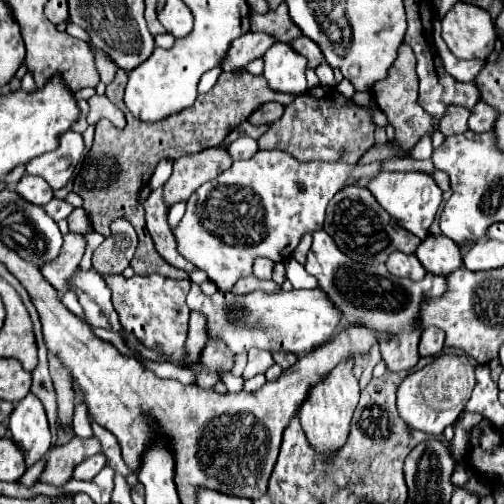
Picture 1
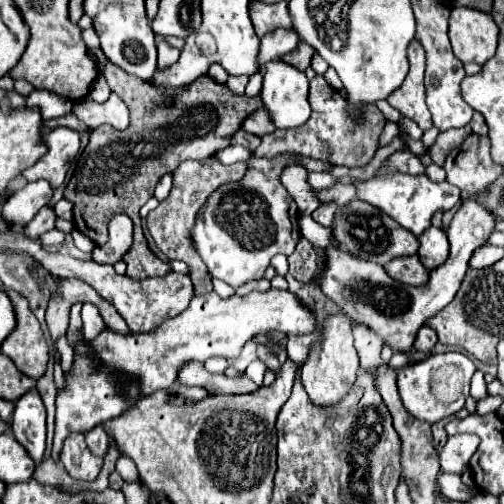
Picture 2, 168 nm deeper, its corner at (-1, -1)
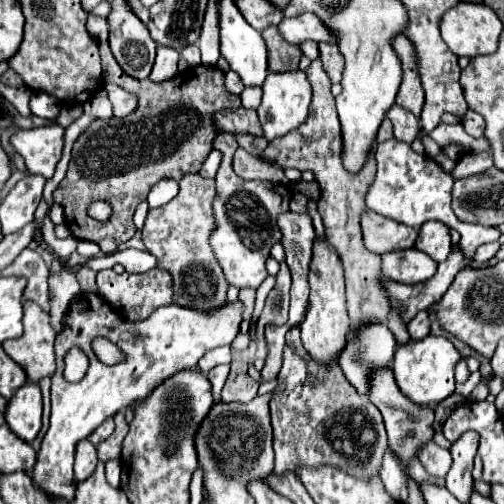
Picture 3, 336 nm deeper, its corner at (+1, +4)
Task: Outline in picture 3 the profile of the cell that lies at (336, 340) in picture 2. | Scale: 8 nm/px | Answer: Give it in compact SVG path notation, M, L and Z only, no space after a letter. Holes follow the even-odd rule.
M315 239L313 245L313 259L309 271L309 311L305 321L301 323L301 339L305 351L315 361L337 361L339 349L345 347L345 337L349 335L349 317L345 309L345 283L343 283L343 267L337 253L331 249L327 241Z

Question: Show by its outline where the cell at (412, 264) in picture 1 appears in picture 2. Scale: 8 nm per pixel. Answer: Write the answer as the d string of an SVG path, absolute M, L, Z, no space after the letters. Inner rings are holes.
M405 256L405 258L393 258L391 262L383 264L385 272L401 282L401 284L409 284L409 286L423 286L429 280L429 270L419 262L417 256Z

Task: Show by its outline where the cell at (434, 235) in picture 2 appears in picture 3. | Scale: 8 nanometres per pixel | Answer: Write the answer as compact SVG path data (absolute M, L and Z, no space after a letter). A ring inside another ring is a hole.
M427 221L425 225L421 225L419 229L419 237L415 247L423 253L427 253L433 261L441 263L447 259L449 251L451 251L451 235L449 235L449 227L437 221Z

